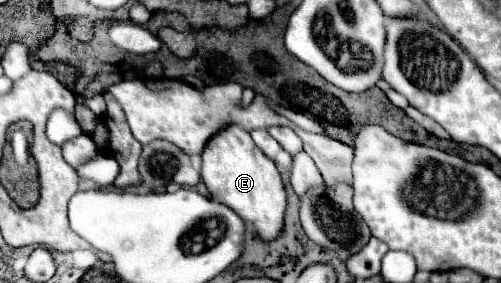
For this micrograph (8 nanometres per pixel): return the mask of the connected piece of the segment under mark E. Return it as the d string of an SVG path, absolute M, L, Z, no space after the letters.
M226 125L212 135L202 153L202 181L214 199L234 209L262 239L274 239L284 225L286 191L270 157L264 157L242 125Z

